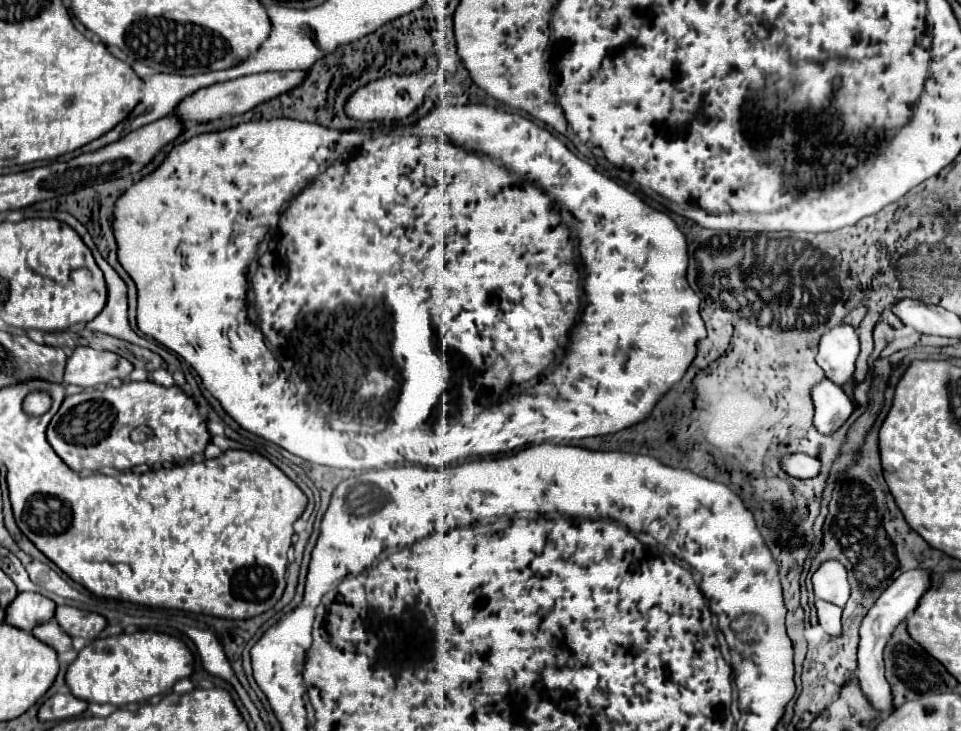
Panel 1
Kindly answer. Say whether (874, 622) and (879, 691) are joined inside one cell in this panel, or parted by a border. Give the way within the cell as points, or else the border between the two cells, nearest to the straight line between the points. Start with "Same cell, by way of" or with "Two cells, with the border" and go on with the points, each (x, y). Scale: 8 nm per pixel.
Same cell, by way of (870, 655)

